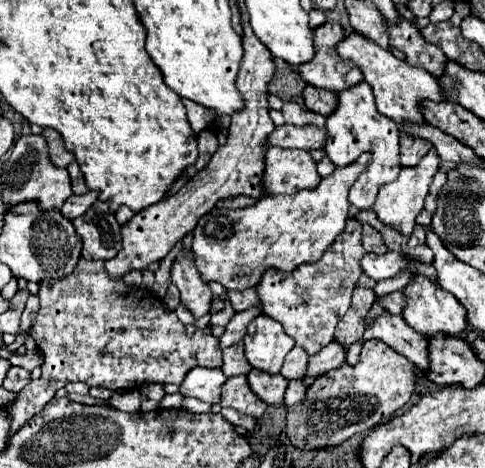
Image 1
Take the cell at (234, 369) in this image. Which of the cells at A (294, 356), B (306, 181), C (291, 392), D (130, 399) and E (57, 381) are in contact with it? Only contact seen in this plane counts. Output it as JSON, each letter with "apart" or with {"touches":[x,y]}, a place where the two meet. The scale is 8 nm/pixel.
{"A":"apart","B":"apart","C":"apart","D":"apart","E":{"touches":[222,358]}}

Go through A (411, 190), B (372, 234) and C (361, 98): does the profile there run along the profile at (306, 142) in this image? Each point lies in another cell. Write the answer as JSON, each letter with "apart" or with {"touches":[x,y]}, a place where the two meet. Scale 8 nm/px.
{"A":"apart","B":"apart","C":{"touches":[325,137]}}

